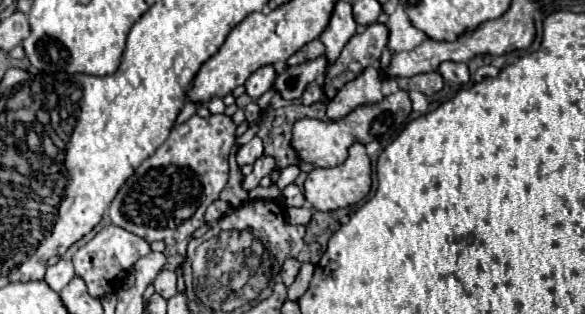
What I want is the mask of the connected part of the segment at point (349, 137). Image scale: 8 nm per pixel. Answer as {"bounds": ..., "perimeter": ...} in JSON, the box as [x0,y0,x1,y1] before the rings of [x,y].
{"bounds":[290,90,412,168],"perimeter":[[[398,90],[394,94],[388,94],[382,102],[354,108],[350,114],[346,114],[340,120],[316,120],[316,118],[298,120],[292,128],[290,146],[294,146],[294,152],[302,162],[310,162],[312,166],[318,168],[332,168],[346,160],[348,148],[354,142],[368,144],[372,140],[378,140],[382,146],[388,146],[402,132],[410,112],[412,112],[412,104],[408,92]]]}

